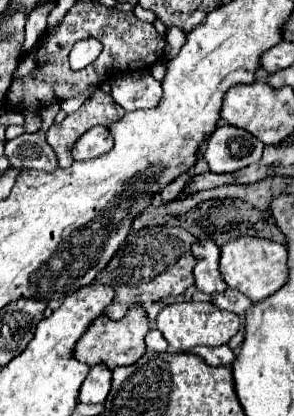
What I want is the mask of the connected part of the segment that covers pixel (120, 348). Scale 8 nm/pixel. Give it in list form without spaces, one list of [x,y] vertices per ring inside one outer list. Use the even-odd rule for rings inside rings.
[[[141,305],[129,307],[127,315],[119,321],[113,321],[107,315],[101,315],[99,319],[93,321],[93,325],[87,329],[87,333],[77,341],[75,357],[87,365],[105,363],[109,369],[115,369],[119,365],[131,365],[145,353],[143,339],[147,333],[149,333],[149,319],[147,319],[147,311]]]

